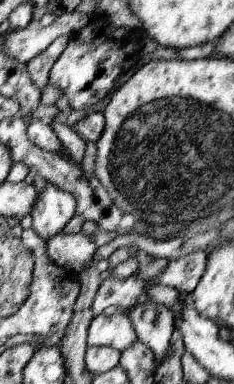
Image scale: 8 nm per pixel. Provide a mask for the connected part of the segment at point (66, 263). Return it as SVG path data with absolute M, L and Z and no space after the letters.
M58 233L46 242L50 260L59 267L75 274L83 271L92 263L96 244L83 234Z

